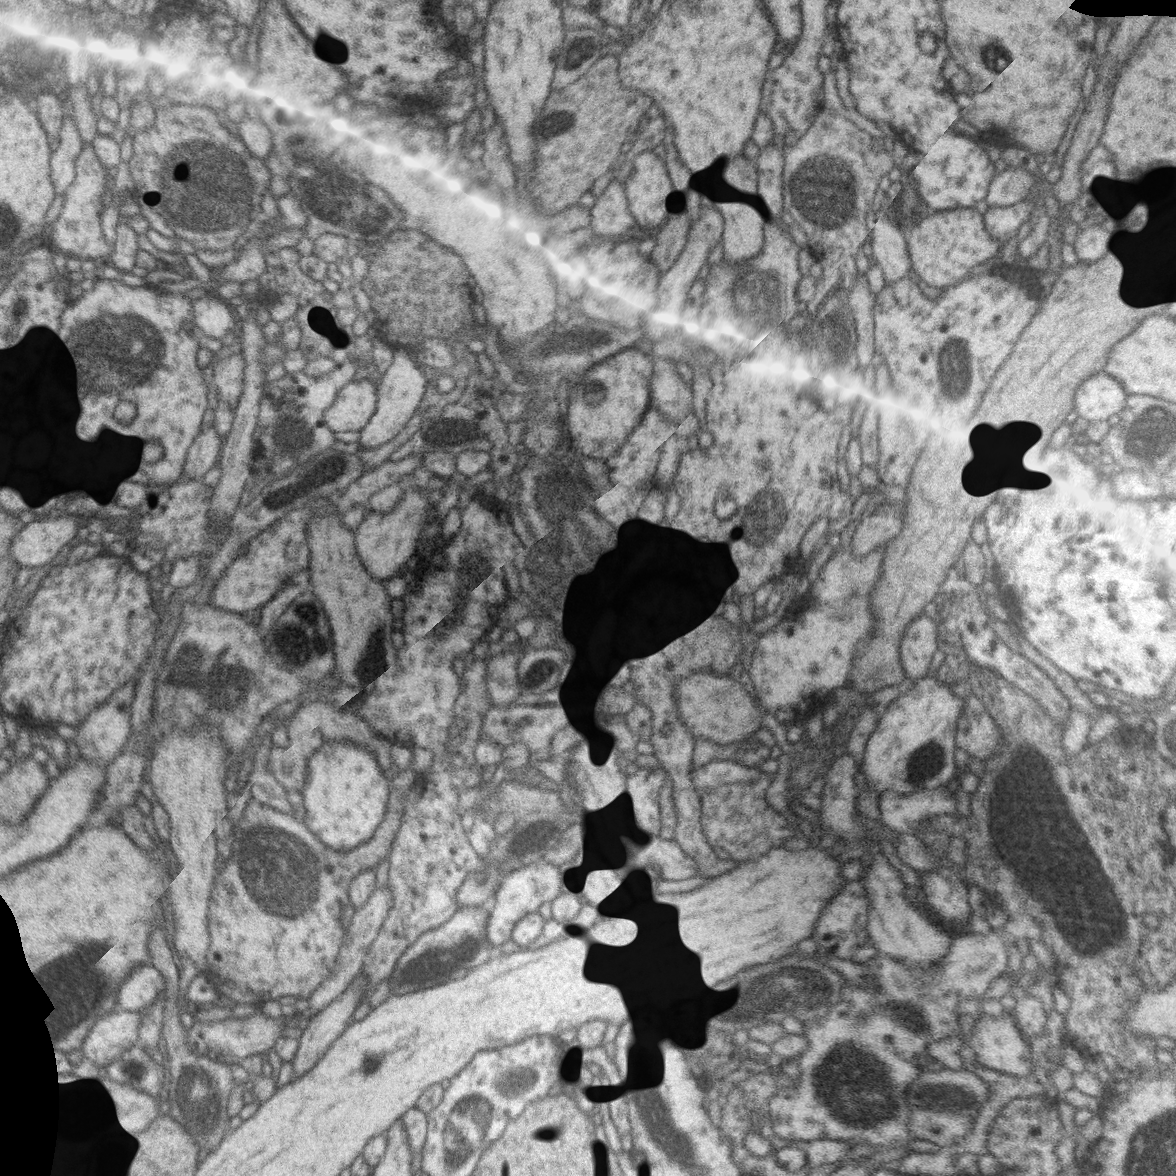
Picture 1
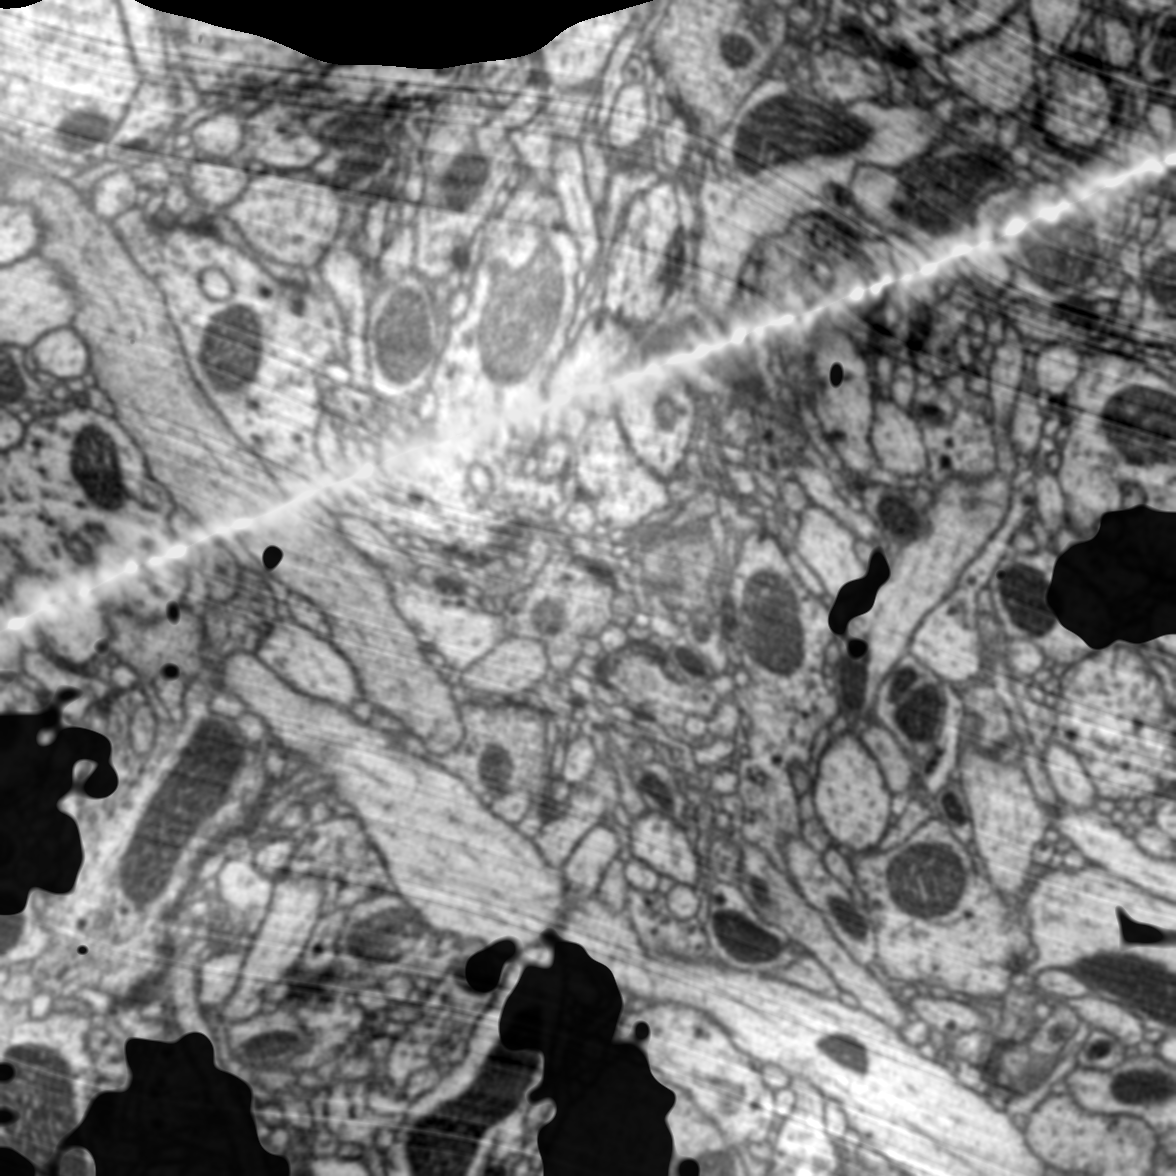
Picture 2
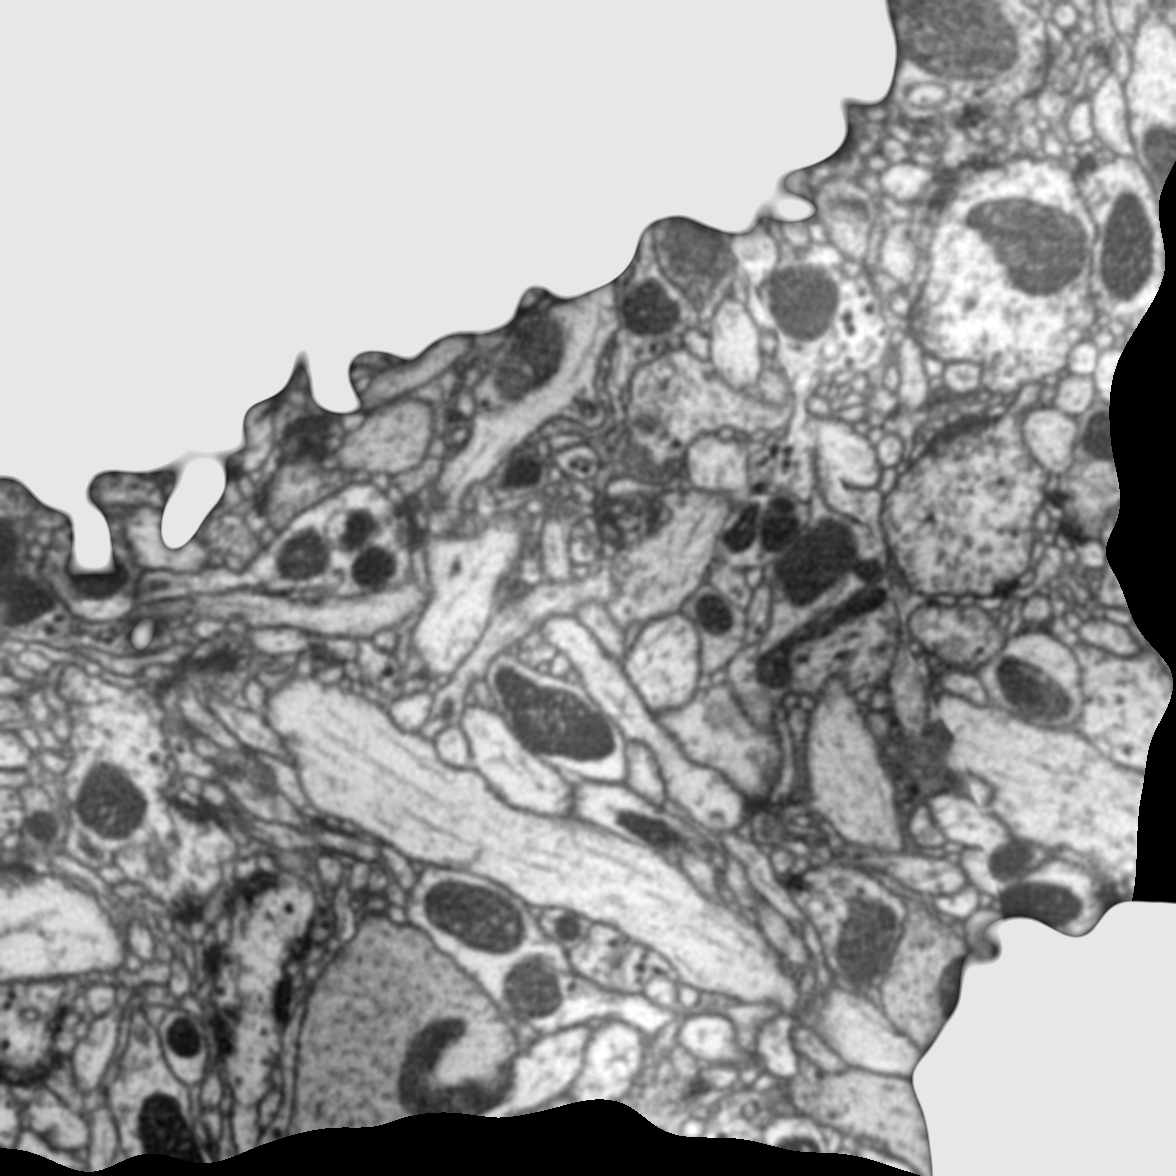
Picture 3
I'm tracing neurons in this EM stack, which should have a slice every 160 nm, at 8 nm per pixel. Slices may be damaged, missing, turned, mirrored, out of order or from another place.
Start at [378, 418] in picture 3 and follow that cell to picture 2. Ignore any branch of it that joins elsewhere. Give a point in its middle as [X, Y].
[516, 666]

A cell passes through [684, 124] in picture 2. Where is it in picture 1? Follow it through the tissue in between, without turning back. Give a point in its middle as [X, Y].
[608, 216]

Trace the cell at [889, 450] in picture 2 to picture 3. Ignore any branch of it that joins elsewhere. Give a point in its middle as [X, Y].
[752, 251]

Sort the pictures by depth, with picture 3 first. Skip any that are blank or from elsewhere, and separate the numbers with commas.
3, 1, 2

